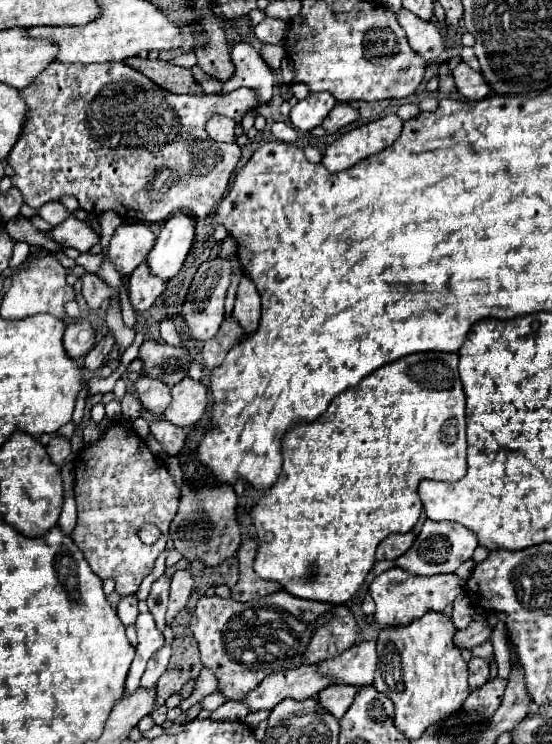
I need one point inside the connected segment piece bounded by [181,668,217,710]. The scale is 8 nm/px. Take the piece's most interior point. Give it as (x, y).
(206, 683)

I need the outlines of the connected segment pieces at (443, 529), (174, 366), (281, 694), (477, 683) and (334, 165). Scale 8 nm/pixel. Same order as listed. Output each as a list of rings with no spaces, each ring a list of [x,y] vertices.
[[[427,520],[415,540],[415,546],[407,550],[407,554],[399,556],[395,560],[395,566],[411,572],[411,574],[421,574],[421,576],[433,576],[433,574],[453,574],[465,560],[473,556],[477,548],[475,534],[467,530],[465,526],[459,526],[457,522],[433,522]]]
[[[153,340],[143,342],[139,358],[145,362],[145,372],[151,378],[161,378],[169,386],[175,386],[189,372],[191,356],[185,348],[175,348],[169,344],[157,344]]]
[[[319,664],[299,666],[293,670],[283,670],[279,674],[271,674],[253,690],[243,704],[251,706],[253,712],[257,710],[271,710],[285,698],[293,700],[307,700],[317,696],[323,688],[331,686],[333,678],[319,674]]]
[[[473,656],[469,662],[469,688],[477,690],[489,680],[489,664],[483,658]]]
[[[387,114],[375,122],[363,124],[337,138],[327,148],[323,164],[329,172],[343,172],[355,166],[359,160],[391,146],[399,138],[401,128],[403,120],[397,114]]]

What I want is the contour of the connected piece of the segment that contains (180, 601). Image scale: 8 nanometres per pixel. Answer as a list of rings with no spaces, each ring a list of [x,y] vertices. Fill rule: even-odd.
[[[177,570],[171,578],[171,596],[167,608],[167,622],[173,622],[175,616],[185,608],[189,594],[193,590],[193,576],[189,570]]]

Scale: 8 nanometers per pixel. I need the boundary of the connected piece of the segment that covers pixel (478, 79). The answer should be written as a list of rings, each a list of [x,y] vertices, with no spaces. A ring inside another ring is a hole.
[[[459,62],[455,66],[453,78],[455,78],[455,86],[457,86],[459,94],[463,94],[465,100],[475,102],[489,94],[489,86],[487,86],[487,82],[483,82],[483,76],[479,72],[471,70],[465,62]]]

